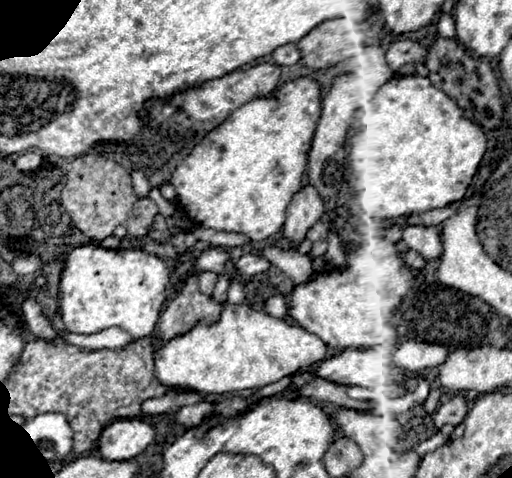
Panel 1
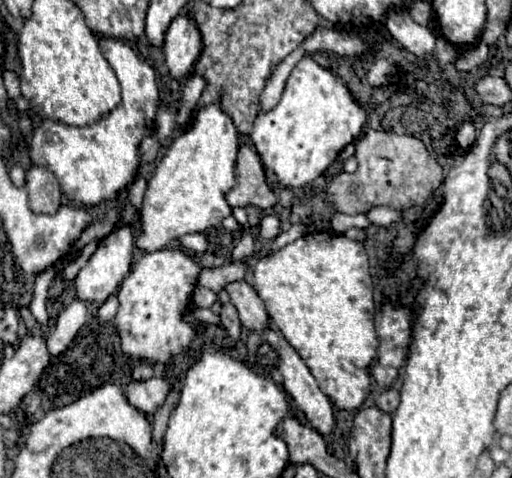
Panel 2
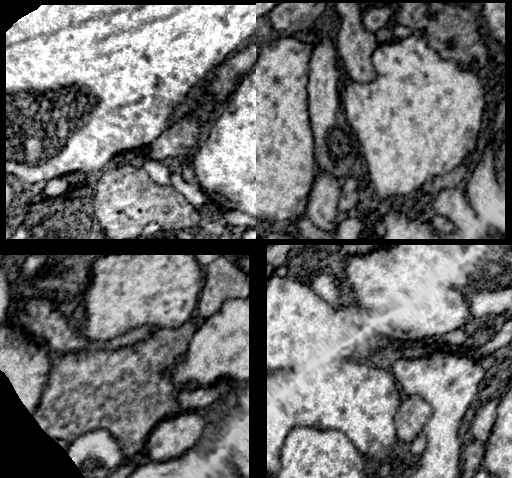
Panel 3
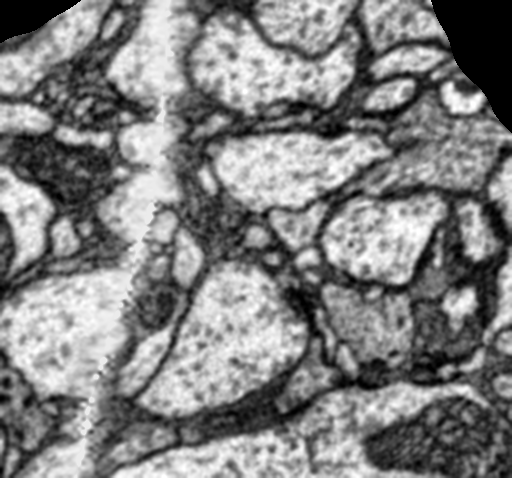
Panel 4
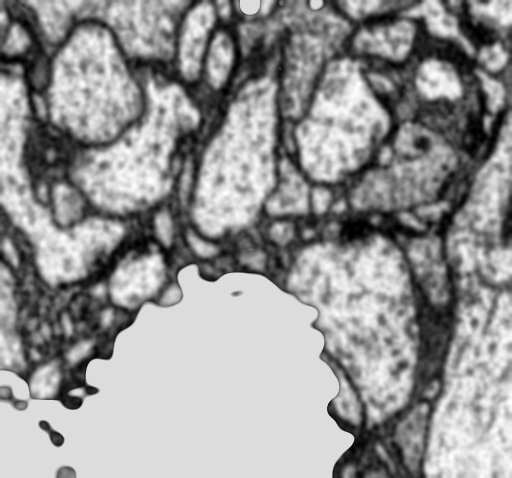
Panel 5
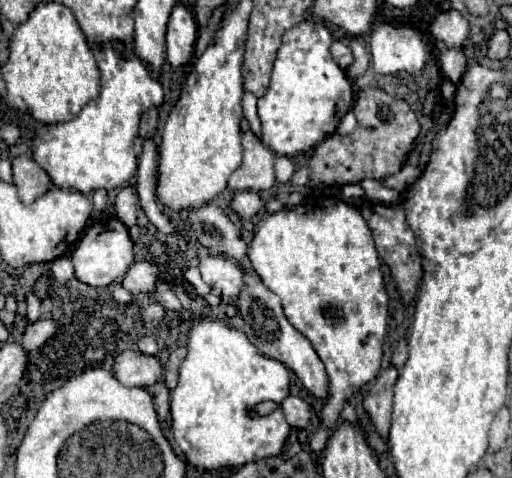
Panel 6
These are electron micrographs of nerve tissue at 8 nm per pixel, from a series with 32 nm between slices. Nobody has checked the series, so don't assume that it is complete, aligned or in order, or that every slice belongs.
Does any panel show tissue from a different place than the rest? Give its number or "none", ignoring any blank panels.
none

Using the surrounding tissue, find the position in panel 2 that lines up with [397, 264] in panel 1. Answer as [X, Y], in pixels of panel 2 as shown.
[147, 357]

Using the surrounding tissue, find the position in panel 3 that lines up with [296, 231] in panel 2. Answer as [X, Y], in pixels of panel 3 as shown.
[237, 218]

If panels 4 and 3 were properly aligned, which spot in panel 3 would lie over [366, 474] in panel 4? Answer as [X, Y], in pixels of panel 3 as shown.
[88, 68]

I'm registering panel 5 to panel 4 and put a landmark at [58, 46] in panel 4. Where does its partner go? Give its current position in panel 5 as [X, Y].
[0, 313]

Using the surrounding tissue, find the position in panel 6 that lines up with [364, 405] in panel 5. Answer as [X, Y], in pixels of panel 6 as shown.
[332, 375]

